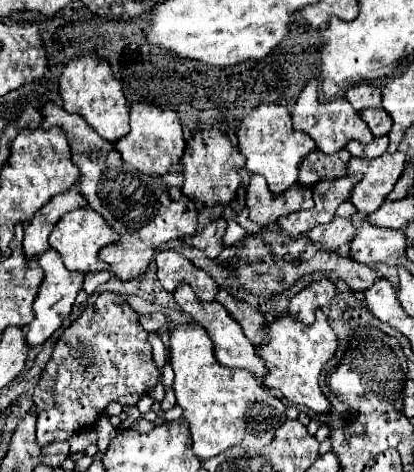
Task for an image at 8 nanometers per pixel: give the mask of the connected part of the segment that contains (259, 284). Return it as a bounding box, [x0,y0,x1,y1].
[235,231,381,295]

